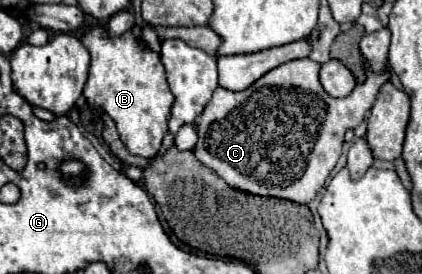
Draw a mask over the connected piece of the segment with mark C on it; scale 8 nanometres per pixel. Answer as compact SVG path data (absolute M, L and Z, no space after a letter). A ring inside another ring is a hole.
M299 58L273 68L243 92L217 88L205 110L197 118L199 142L193 150L195 156L205 166L215 170L233 188L259 196L275 196L297 204L309 204L323 188L325 180L337 164L337 158L341 156L345 130L357 128L363 122L365 112L373 106L381 84L387 80L387 74L375 76L370 70L366 70L367 80L361 86L355 86L355 90L347 98L333 98L323 90L317 74L317 62L309 58Z

